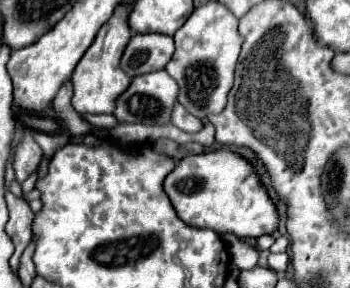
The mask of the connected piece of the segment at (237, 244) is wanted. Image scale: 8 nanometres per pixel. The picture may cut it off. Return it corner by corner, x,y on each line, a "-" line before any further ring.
223,235
223,241
231,255
231,263
235,263
239,269
253,269
257,265
259,251
255,245
237,235

